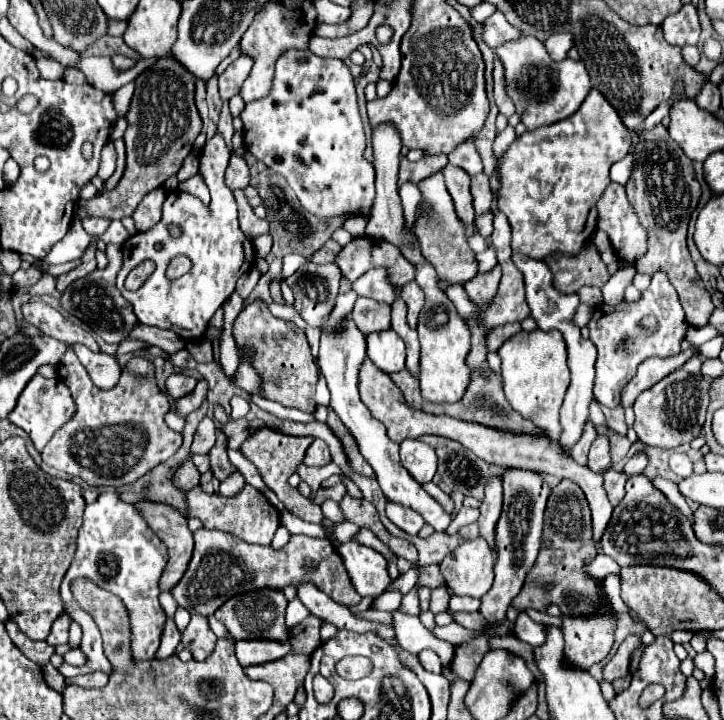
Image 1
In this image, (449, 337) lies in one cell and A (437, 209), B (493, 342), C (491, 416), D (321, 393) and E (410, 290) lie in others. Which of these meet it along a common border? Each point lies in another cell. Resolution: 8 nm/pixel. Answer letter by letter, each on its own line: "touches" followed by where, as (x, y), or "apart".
A: touches (428, 261)
B: apart
C: touches (466, 366)
D: apart
E: touches (423, 301)

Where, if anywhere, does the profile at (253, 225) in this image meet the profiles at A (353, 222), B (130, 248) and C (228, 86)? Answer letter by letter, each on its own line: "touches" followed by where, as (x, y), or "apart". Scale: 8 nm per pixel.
A: apart
B: touches (237, 215)
C: apart

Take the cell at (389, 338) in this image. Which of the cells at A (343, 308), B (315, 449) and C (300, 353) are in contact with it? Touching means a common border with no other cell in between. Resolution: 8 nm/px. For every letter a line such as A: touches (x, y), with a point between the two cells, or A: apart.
A: apart
B: apart
C: apart

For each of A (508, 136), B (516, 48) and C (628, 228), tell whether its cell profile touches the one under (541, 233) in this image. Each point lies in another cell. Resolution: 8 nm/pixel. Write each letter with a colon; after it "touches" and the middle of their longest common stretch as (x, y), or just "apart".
A: touches (506, 151)
B: touches (563, 118)
C: touches (597, 202)

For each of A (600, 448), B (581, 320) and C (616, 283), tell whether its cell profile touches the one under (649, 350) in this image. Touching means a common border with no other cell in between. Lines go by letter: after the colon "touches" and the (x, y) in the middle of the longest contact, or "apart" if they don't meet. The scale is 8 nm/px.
A: apart
B: touches (590, 317)
C: touches (614, 305)

